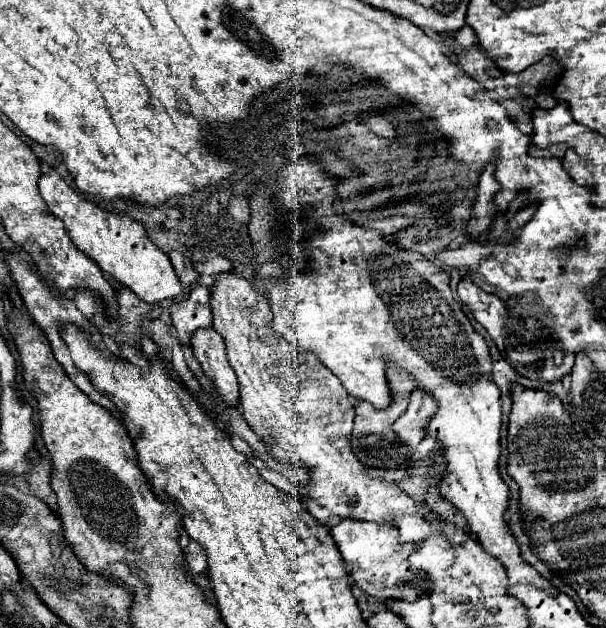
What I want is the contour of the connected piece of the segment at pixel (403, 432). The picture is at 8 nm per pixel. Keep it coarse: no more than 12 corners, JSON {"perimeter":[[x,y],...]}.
{"perimeter":[[421,389],[411,393],[407,411],[393,423],[409,451],[425,437],[423,427],[437,403]]}

